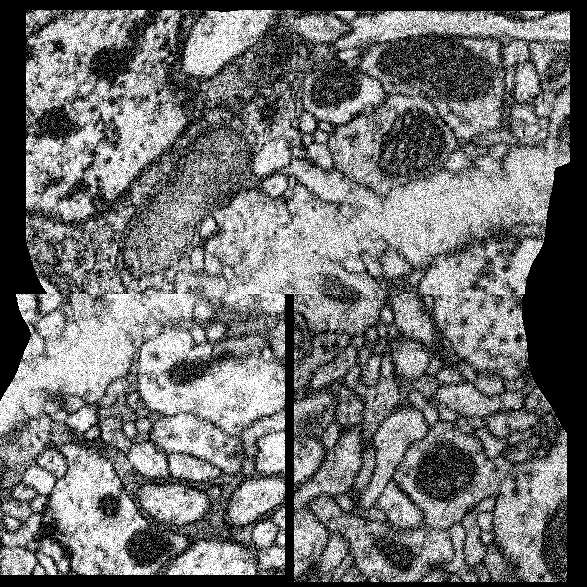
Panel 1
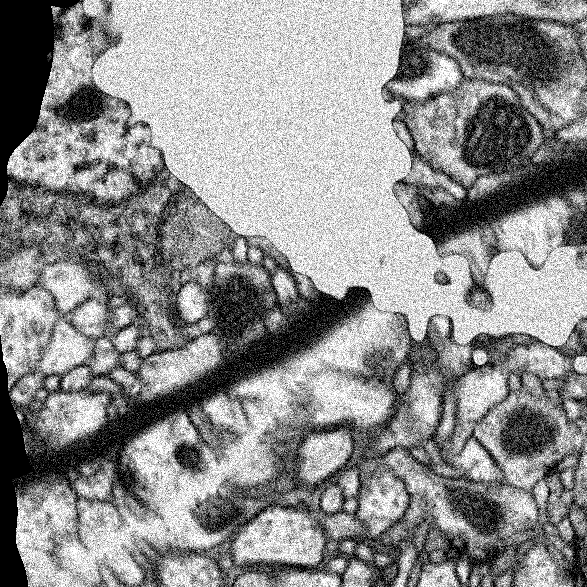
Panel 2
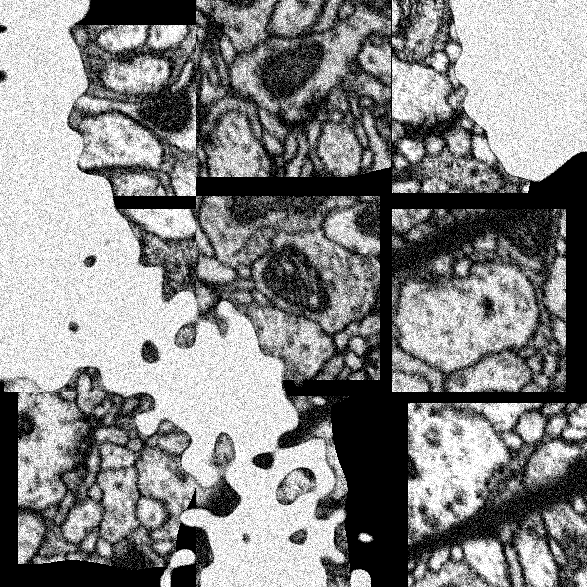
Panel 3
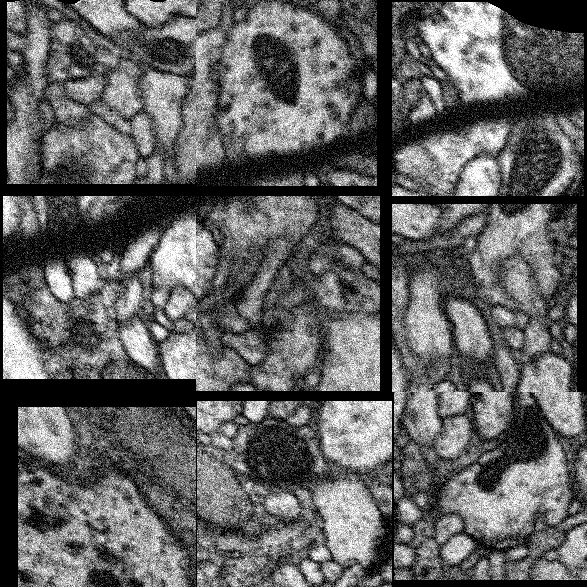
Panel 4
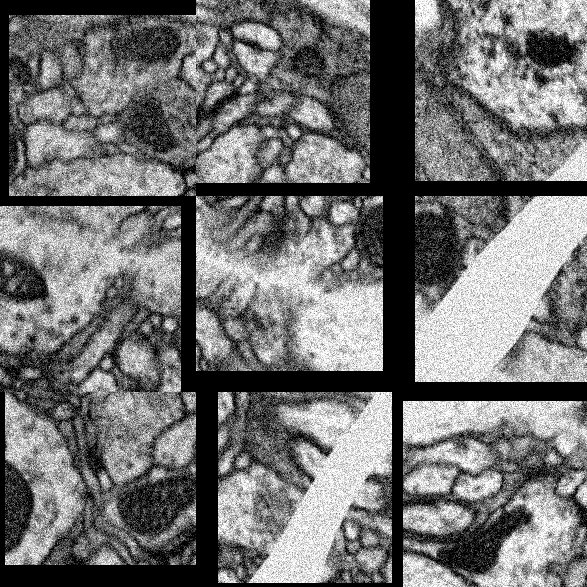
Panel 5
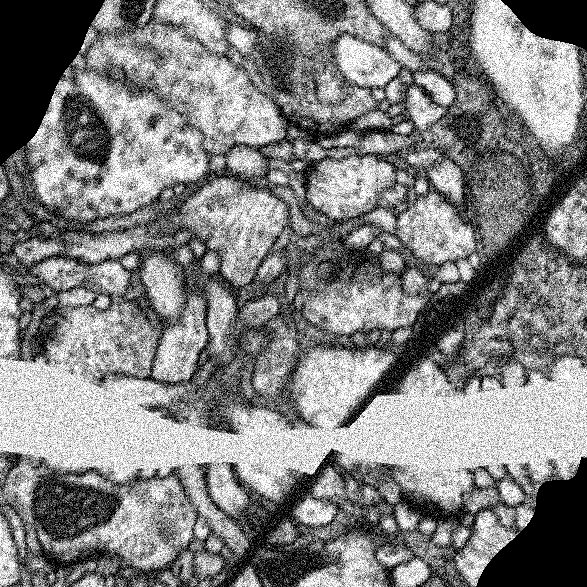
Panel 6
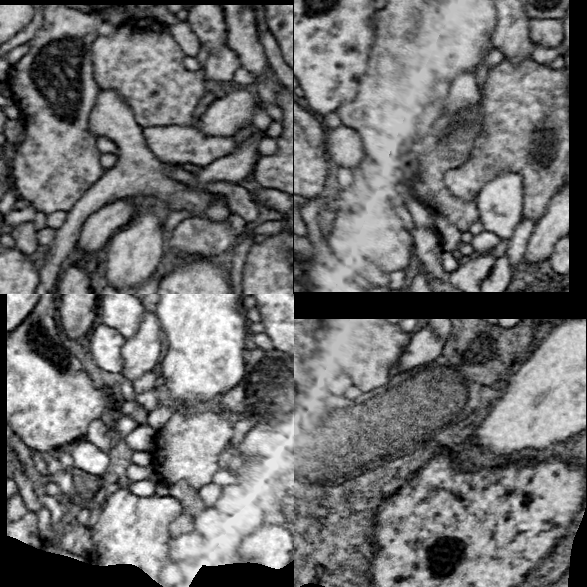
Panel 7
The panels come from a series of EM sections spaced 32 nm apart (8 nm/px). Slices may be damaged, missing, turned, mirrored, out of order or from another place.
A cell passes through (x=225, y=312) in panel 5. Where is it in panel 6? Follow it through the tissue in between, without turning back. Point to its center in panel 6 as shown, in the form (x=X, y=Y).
(x=257, y=314)

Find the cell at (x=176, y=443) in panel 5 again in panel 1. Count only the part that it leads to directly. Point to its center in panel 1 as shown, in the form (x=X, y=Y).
(x=400, y=512)

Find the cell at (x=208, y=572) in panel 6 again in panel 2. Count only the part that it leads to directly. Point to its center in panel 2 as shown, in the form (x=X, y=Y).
(x=340, y=526)

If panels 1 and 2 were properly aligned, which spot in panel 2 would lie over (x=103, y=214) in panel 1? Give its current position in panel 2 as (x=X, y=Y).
(x=140, y=198)

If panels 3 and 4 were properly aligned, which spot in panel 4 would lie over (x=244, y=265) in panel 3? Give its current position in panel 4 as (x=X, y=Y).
(x=137, y=167)

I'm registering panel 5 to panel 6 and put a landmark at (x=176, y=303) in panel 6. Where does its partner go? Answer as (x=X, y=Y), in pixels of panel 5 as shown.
(x=156, y=369)

